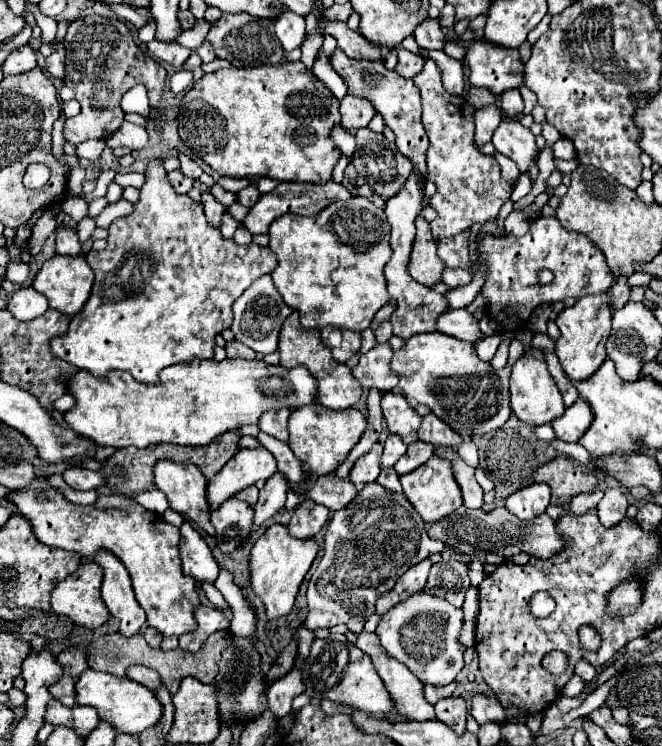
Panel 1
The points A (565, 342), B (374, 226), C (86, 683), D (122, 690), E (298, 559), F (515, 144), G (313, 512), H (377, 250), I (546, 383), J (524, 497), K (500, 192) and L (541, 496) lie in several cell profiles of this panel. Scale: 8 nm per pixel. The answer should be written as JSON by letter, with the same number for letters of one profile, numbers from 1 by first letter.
{"A":1,"B":2,"C":3,"D":3,"E":4,"F":5,"G":6,"H":2,"I":7,"J":8,"K":9,"L":8}

